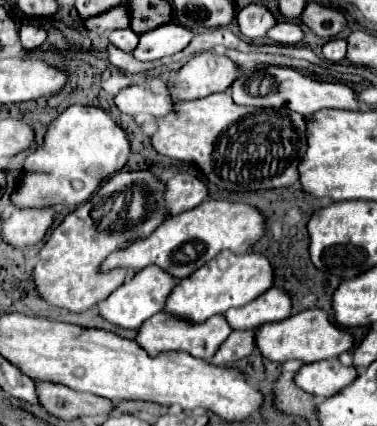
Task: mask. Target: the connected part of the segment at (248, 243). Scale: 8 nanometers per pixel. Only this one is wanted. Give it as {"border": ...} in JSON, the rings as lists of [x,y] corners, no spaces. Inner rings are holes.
{"border":[[[206,200],[198,208],[186,210],[186,212],[176,214],[176,216],[168,216],[164,220],[164,224],[160,224],[148,238],[136,240],[128,248],[112,252],[102,262],[100,272],[110,272],[114,268],[140,272],[142,268],[146,268],[150,264],[156,264],[174,278],[186,278],[192,272],[196,272],[200,266],[210,262],[214,256],[218,256],[222,250],[230,250],[232,254],[246,254],[252,248],[252,244],[256,244],[262,238],[262,234],[264,234],[264,216],[260,216],[256,208],[252,208],[248,204],[240,204],[240,202],[228,202],[228,200]]]}

